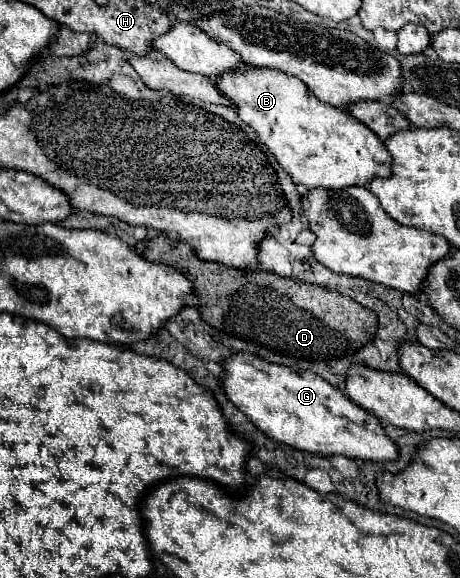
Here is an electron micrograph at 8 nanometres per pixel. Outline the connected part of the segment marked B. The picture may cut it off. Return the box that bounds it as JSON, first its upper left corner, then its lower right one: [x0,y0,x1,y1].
[215,68,391,190]

